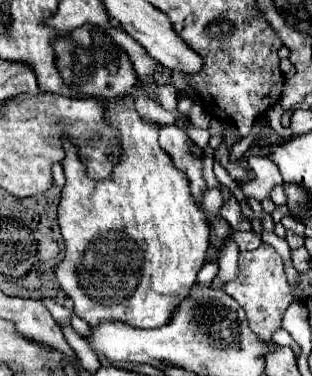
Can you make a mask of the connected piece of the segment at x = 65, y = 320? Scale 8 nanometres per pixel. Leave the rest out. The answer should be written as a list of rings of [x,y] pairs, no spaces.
[[[41,300],[41,302],[47,306],[47,310],[49,310],[51,316],[57,320],[59,326],[71,324],[71,318],[73,318],[73,310],[71,310],[71,308],[65,308],[65,306],[57,304],[55,300]]]

